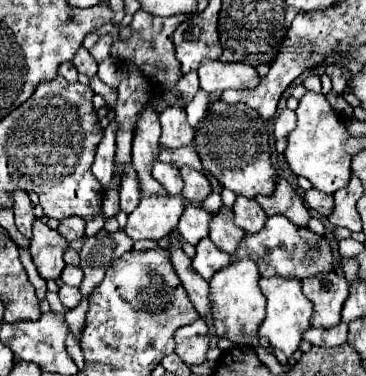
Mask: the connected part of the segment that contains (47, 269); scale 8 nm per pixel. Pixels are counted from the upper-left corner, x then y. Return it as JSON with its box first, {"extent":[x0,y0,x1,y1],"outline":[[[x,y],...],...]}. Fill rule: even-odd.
{"extent":[29,219,69,279],"outline":[[[35,219],[29,253],[43,279],[57,279],[61,275],[65,267],[63,253],[67,247],[69,243],[57,229],[51,229],[41,219]]]}

